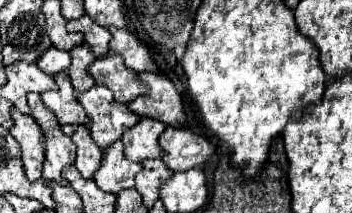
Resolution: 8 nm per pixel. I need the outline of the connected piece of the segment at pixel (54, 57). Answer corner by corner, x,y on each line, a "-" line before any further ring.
50,46
40,58
38,58
38,68
44,70
46,74
56,74
60,70
68,70
70,66
70,54
64,50
58,50
54,46

